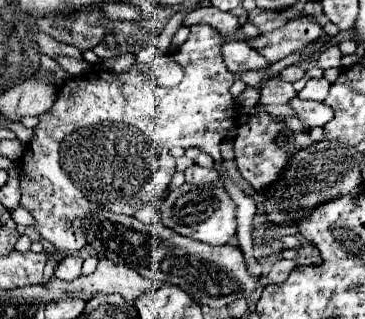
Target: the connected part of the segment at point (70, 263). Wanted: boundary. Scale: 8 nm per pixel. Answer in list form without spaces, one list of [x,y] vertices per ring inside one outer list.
[[[69,255],[69,257],[65,257],[65,259],[59,263],[59,267],[57,267],[57,271],[55,271],[55,277],[57,277],[57,279],[63,279],[63,281],[73,281],[73,279],[77,279],[77,277],[81,275],[81,263],[83,263],[83,259],[81,259],[79,255]]]

